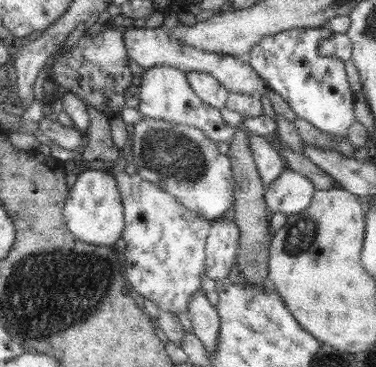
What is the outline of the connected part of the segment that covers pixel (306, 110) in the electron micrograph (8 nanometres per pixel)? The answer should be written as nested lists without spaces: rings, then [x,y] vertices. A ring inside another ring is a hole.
[[[327,27],[289,29],[261,38],[257,44],[251,47],[244,59],[259,75],[259,78],[264,80],[269,89],[283,97],[296,117],[306,120],[332,138],[344,138],[347,129],[355,121],[355,117],[353,117],[353,94],[349,90],[343,70],[344,62],[335,58],[334,55],[320,56],[317,52],[319,40],[329,40],[330,34]]]

